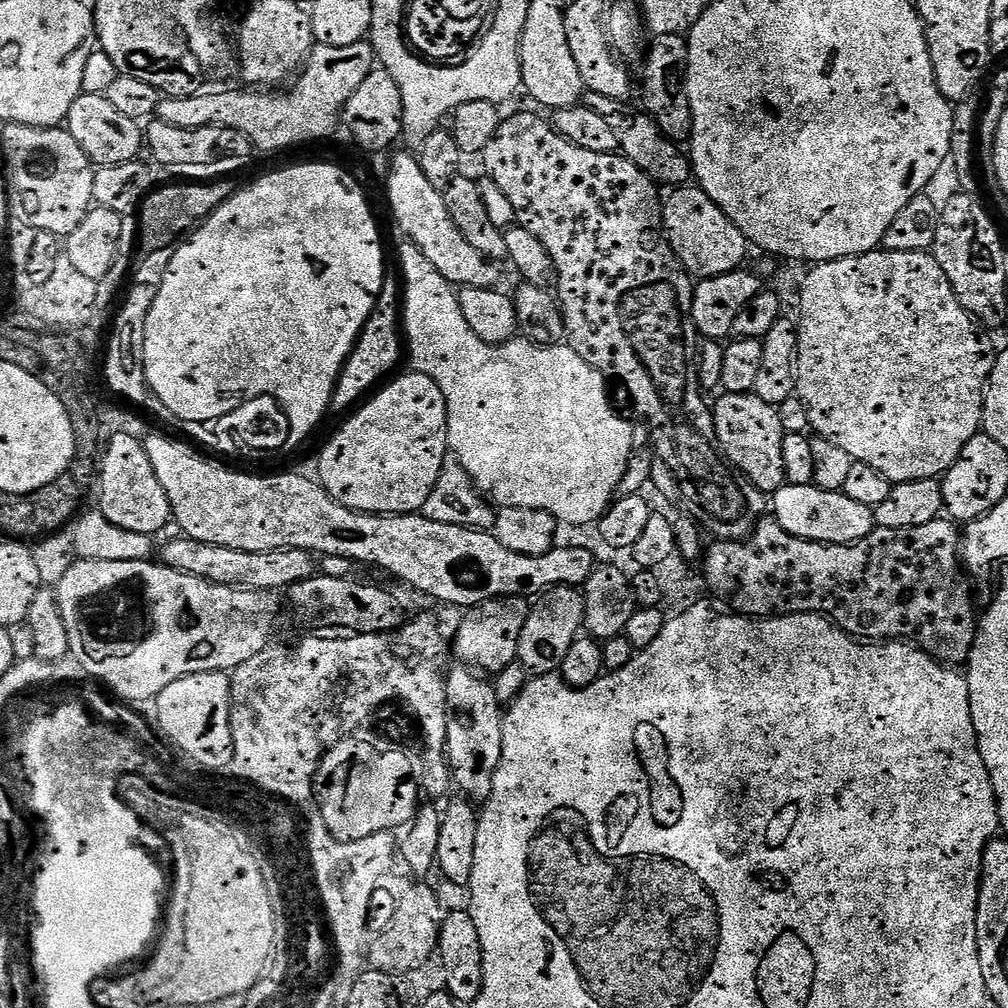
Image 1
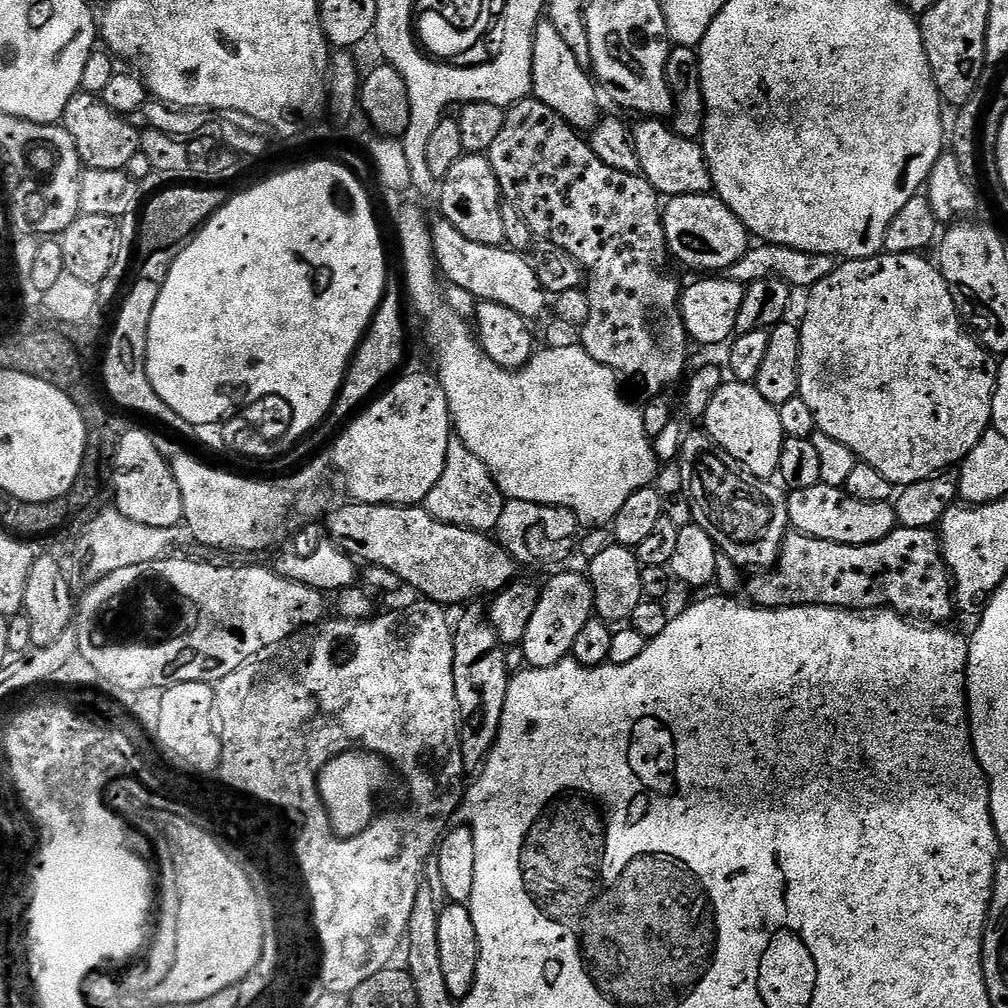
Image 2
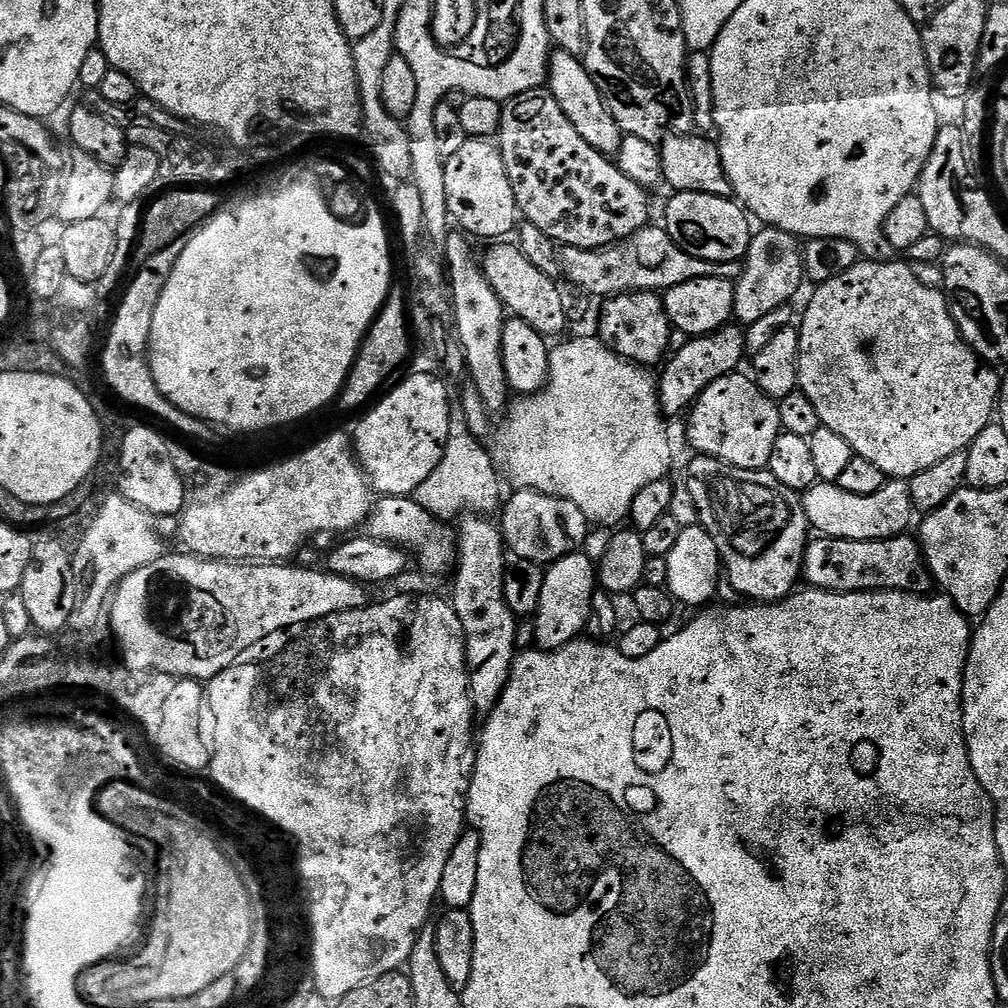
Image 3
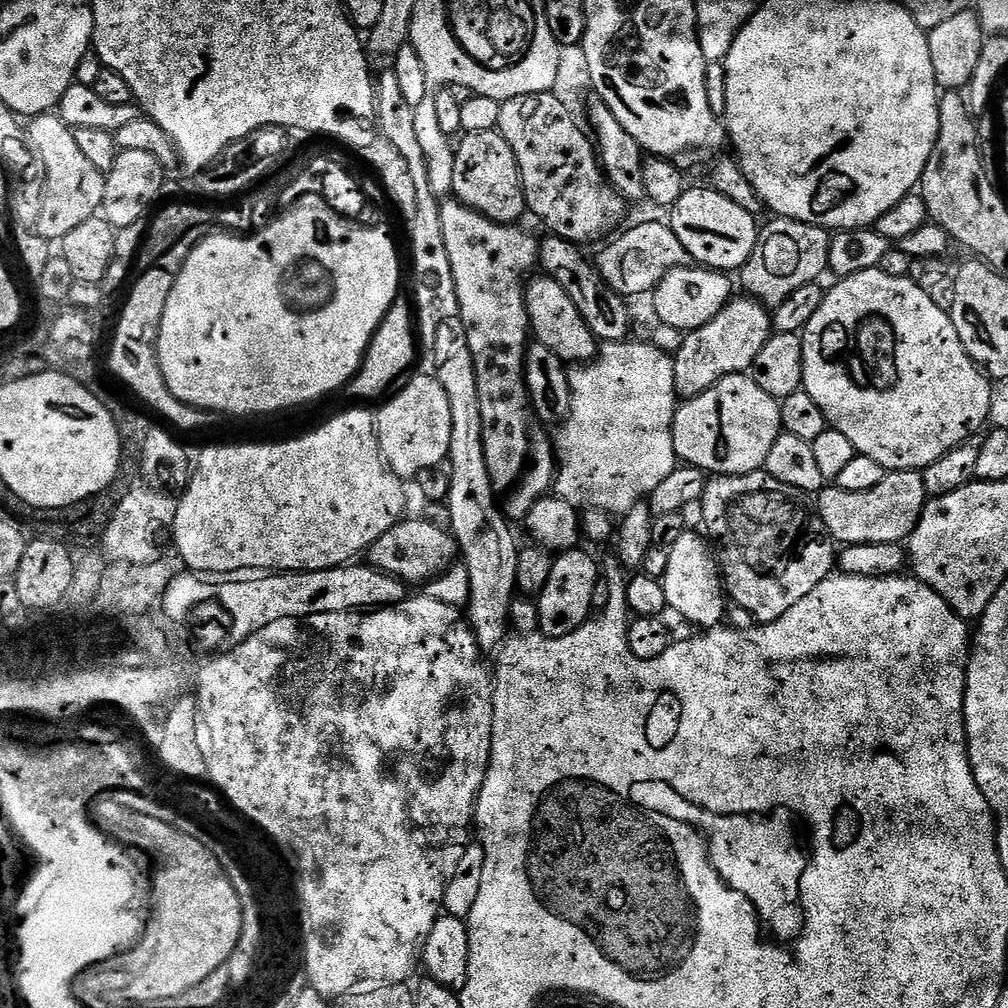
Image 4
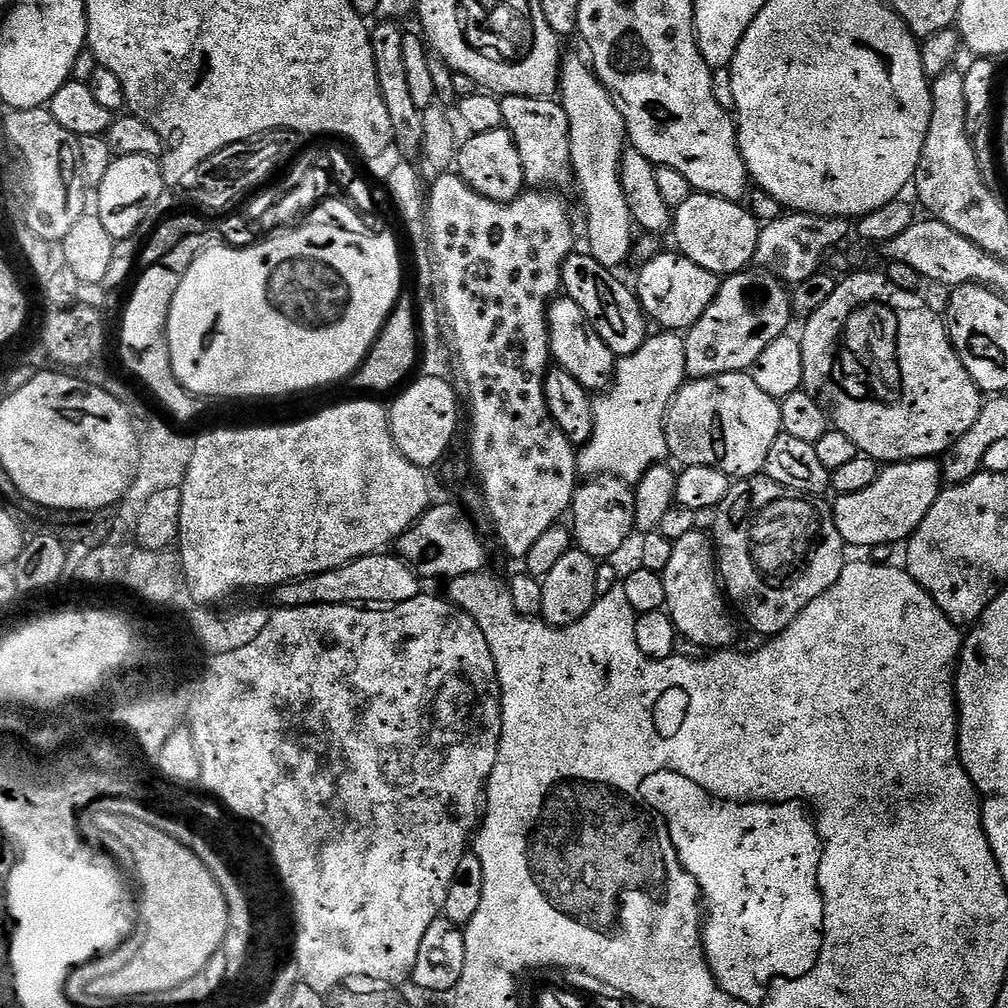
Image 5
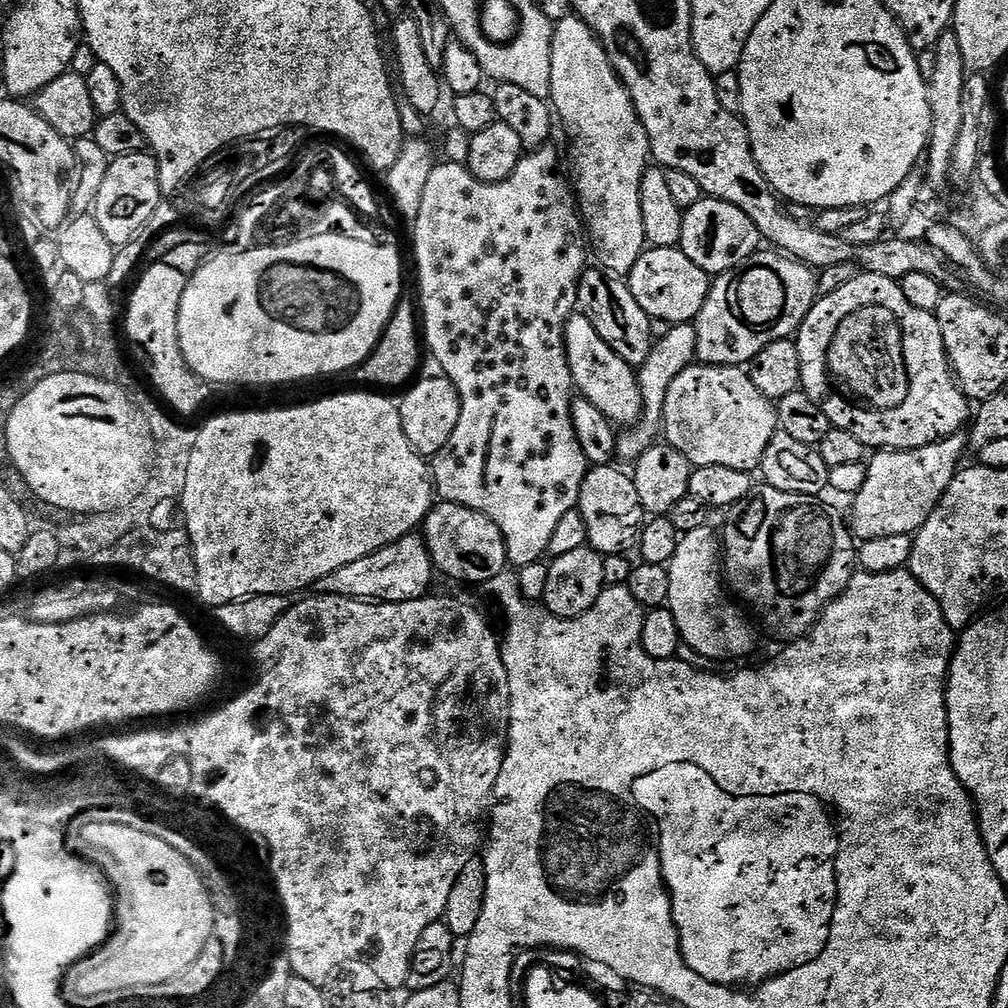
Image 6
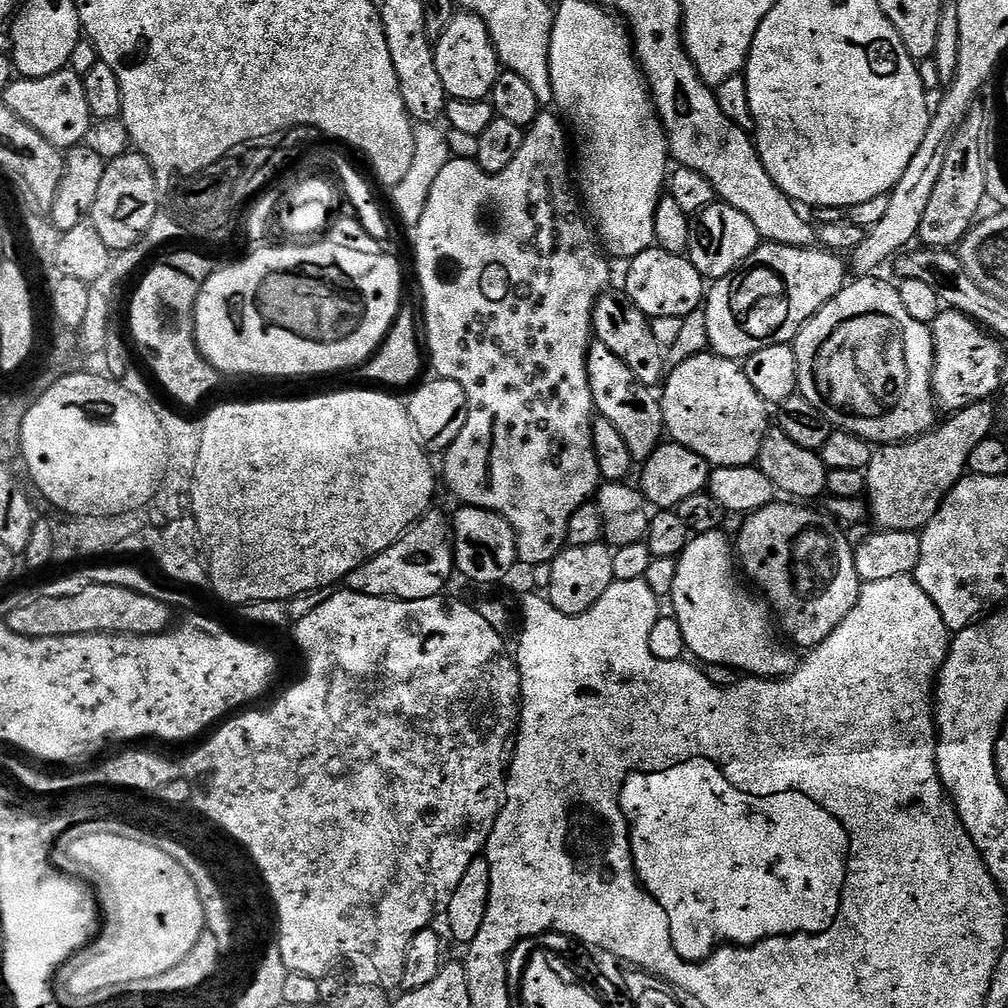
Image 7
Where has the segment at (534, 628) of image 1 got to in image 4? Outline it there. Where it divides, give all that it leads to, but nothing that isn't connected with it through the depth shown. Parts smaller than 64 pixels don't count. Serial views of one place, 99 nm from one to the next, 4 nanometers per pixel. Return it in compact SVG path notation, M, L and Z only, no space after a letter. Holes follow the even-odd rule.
M564 550L553 559L550 578L538 597L540 603L539 631L550 638L562 638L574 634L593 615L592 606L594 584L602 577L602 568L588 552L581 550Z

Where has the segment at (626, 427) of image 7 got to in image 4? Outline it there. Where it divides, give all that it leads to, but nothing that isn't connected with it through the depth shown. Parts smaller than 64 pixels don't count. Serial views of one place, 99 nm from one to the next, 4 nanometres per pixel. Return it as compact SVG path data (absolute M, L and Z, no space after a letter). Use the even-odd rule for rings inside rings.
M536 274L527 281L524 289L524 305L528 311L528 322L533 337L542 345L550 346L554 354L568 366L579 366L596 359L598 341L596 335L586 326L578 306L550 277Z

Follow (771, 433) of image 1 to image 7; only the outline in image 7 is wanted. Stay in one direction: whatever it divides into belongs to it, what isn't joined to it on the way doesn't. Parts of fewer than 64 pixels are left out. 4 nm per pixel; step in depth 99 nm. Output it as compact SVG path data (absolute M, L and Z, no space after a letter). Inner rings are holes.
M705 350L698 356L681 360L676 369L667 373L663 381L664 396L660 400L660 409L664 412L664 427L667 435L677 444L689 448L698 454L709 466L717 468L747 468L755 465L760 459L760 447L770 431L768 425L769 405L750 386L750 378L746 378L743 367L735 360L727 360L712 355Z

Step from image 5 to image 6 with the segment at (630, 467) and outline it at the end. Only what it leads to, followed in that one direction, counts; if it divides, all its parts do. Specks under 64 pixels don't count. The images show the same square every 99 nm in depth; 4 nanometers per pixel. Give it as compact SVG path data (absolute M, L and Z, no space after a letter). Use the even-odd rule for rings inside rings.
M674 324L669 327L664 337L657 339L652 346L644 365L639 369L638 379L640 389L644 395L644 414L635 426L629 427L628 432L616 441L616 450L619 459L635 462L640 459L642 453L651 448L662 428L664 418L664 407L666 406L666 390L670 390L670 382L682 374L682 370L692 367L696 360L696 325Z

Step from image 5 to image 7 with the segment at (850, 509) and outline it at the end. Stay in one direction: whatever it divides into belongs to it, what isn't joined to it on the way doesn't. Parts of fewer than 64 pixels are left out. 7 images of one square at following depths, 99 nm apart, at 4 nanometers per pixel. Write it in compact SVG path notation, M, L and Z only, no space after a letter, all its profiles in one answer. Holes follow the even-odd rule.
M988 402L971 404L942 424L915 440L905 440L873 451L866 469L866 508L877 529L912 533L924 529L953 486L964 479L974 446L993 435L992 427L998 424L998 412Z

